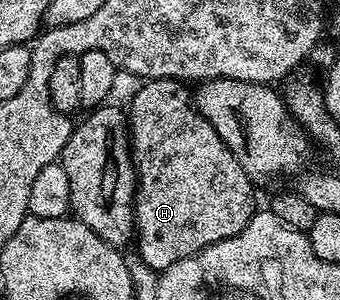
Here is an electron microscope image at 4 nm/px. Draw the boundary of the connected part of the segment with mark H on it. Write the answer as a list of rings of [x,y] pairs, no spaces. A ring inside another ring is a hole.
[[[149,80],[140,83],[140,85],[140,88],[135,92],[135,97],[131,100],[131,112],[129,108],[129,135],[137,177],[135,185],[135,230],[137,233],[137,244],[139,240],[137,256],[138,259],[147,263],[150,268],[154,268],[156,273],[161,273],[169,266],[173,266],[173,262],[181,262],[181,258],[189,258],[193,254],[205,250],[205,246],[213,246],[213,242],[221,242],[225,238],[233,238],[233,234],[240,232],[257,211],[257,205],[255,205],[257,188],[245,174],[241,162],[237,162],[237,158],[233,158],[233,150],[229,150],[229,146],[225,146],[225,142],[221,142],[217,130],[213,130],[213,126],[208,120],[197,111],[193,103],[192,93],[189,91],[186,83],[177,80]]]

